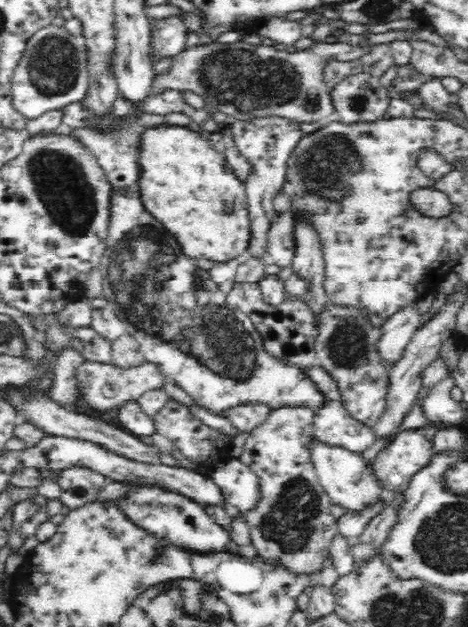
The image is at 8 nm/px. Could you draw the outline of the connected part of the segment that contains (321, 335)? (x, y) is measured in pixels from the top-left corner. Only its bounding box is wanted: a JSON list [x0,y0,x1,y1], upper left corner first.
[314,296,391,427]

